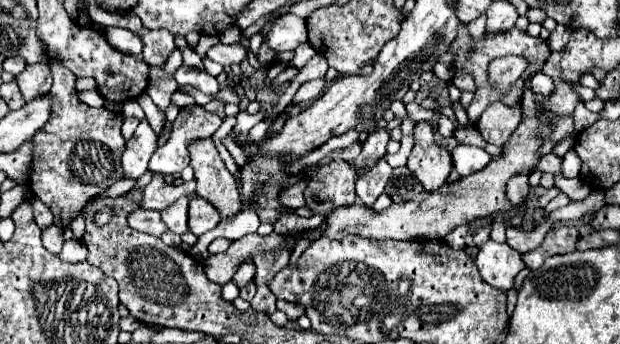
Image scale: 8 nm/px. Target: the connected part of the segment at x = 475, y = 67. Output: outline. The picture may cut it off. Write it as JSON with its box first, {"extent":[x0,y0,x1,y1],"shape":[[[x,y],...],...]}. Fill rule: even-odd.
{"extent":[448,25,552,123],"shape":[[[466,25],[460,27],[460,31],[458,31],[458,35],[456,35],[456,41],[450,43],[450,49],[448,49],[448,51],[456,55],[456,59],[454,59],[454,63],[452,63],[454,69],[472,75],[472,77],[474,77],[474,83],[476,83],[474,101],[472,101],[472,103],[468,105],[468,109],[466,109],[470,123],[476,123],[476,119],[482,115],[482,111],[484,111],[490,103],[502,101],[502,103],[506,103],[506,105],[516,105],[516,103],[520,101],[520,97],[522,97],[522,91],[524,91],[524,89],[520,89],[520,83],[514,83],[514,87],[510,87],[506,93],[500,93],[500,91],[492,89],[492,85],[490,85],[490,81],[488,81],[488,65],[490,65],[492,59],[504,57],[504,55],[520,55],[520,57],[524,57],[524,59],[528,61],[528,67],[526,67],[526,73],[524,73],[524,75],[530,75],[530,71],[540,71],[542,65],[546,63],[548,55],[552,53],[550,47],[546,45],[546,41],[542,41],[540,37],[530,37],[526,31],[520,31],[518,27],[512,27],[512,29],[508,29],[508,31],[502,31],[502,33],[484,33],[484,37],[476,41],[476,39],[470,37]]]}

